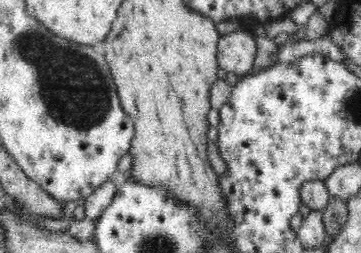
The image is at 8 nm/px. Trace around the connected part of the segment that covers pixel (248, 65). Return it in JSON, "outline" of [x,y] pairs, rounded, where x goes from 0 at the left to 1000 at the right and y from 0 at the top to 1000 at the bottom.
{"outline":[[[648,123],[609,146],[601,182],[607,269],[657,296],[698,292],[715,213],[712,150],[701,130]]]}

